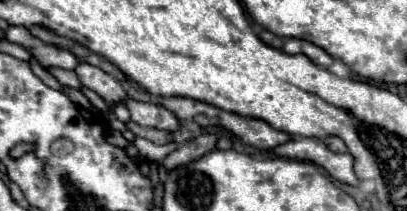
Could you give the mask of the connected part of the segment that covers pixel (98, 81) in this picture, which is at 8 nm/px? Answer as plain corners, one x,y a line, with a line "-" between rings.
78,64
76,74
86,88
100,94
110,106
116,106
120,100
124,100
128,96
124,86
116,78
112,78
110,74
106,74
104,70
100,70
92,64

